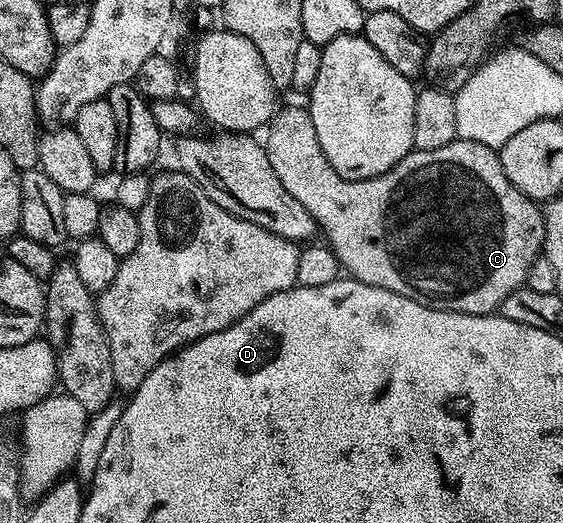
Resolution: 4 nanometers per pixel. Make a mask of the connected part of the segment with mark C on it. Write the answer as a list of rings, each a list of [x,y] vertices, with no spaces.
[[[304,105],[289,106],[286,110],[278,109],[267,127],[267,133],[269,135],[263,138],[263,145],[267,152],[267,160],[271,160],[271,168],[275,168],[275,176],[279,176],[279,184],[283,184],[283,188],[287,188],[287,192],[291,192],[291,196],[295,196],[295,200],[299,200],[299,204],[307,208],[320,233],[322,235],[325,233],[324,241],[341,261],[344,273],[356,278],[358,282],[390,290],[399,296],[407,296],[407,300],[415,300],[436,310],[450,310],[460,314],[492,314],[503,300],[507,300],[511,292],[520,290],[525,285],[531,264],[542,253],[545,244],[545,217],[542,207],[523,192],[519,192],[519,188],[515,188],[511,180],[507,180],[507,172],[503,172],[500,153],[492,146],[484,146],[463,138],[445,145],[444,148],[412,149],[406,158],[399,160],[399,164],[395,164],[386,174],[352,182],[337,175],[335,168],[331,168],[327,156],[323,156],[323,148],[319,148],[319,136],[315,136],[315,124],[311,124],[311,116]]]

